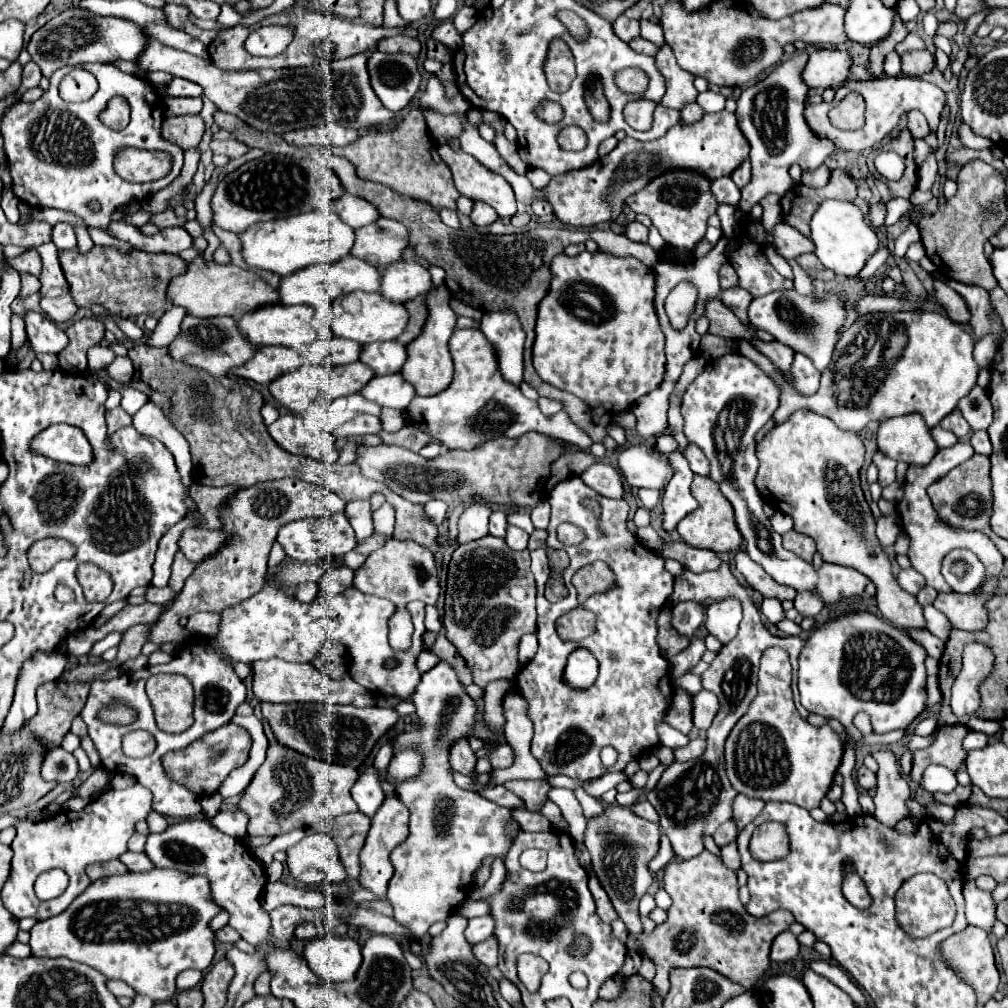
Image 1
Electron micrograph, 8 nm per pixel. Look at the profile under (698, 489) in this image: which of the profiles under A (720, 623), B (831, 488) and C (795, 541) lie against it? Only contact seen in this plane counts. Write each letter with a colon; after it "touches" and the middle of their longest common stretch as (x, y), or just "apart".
A: apart
B: apart
C: apart

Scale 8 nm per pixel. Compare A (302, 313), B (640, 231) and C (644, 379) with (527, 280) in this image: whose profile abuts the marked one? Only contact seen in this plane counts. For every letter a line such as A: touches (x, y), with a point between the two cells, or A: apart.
A: apart
B: touches (634, 240)
C: touches (535, 335)

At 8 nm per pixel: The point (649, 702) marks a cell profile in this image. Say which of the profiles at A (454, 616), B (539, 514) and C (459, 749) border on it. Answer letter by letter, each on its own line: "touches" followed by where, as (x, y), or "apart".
A: touches (536, 590)
B: touches (549, 513)
C: apart

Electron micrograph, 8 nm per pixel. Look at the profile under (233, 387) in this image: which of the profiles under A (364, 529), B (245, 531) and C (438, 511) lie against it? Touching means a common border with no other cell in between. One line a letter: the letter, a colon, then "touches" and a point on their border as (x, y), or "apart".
A: touches (357, 499)
B: touches (304, 481)
C: touches (425, 519)

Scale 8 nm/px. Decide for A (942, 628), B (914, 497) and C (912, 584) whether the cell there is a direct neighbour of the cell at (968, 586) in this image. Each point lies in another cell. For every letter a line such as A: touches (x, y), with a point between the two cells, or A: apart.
A: apart
B: touches (964, 549)
C: apart

